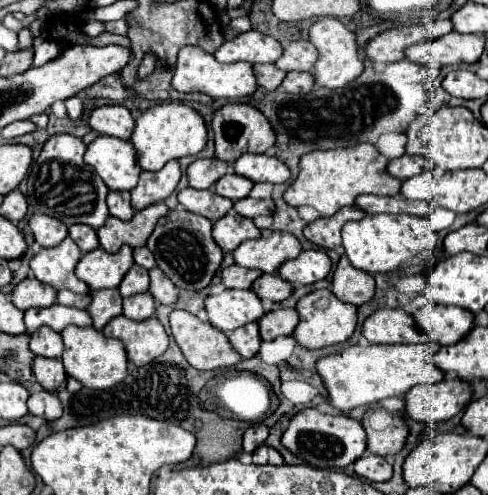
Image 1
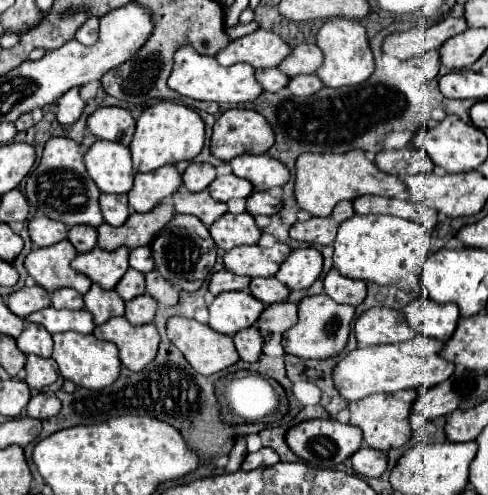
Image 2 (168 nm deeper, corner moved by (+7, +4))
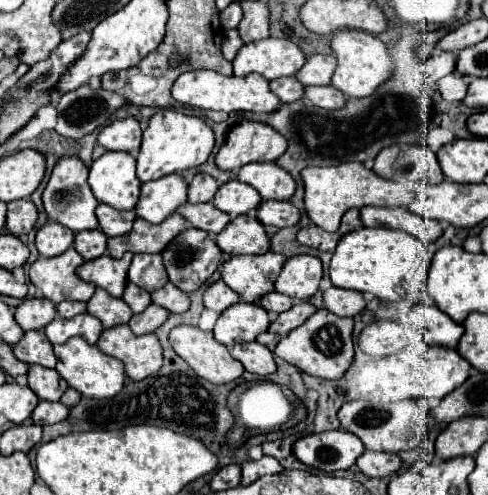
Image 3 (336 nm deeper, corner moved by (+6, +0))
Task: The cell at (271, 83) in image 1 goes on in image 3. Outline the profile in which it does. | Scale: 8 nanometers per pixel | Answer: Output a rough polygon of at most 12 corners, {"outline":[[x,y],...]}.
{"outline":[[279,77],[269,87],[283,103],[303,97],[295,77]]}

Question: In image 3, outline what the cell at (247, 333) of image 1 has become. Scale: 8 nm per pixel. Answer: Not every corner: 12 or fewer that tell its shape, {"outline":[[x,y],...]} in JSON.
{"outline":[[257,343],[231,347],[249,373],[273,373],[273,353]]}

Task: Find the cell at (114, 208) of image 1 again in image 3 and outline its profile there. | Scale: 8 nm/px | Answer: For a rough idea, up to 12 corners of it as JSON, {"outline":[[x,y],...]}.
{"outline":[[101,203],[97,207],[99,227],[117,237],[131,231],[135,211],[119,211]]}

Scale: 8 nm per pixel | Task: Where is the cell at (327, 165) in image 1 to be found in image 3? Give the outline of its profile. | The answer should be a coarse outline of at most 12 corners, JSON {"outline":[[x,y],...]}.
{"outline":[[363,163],[305,167],[305,211],[335,231],[351,207],[407,207],[413,193]]}

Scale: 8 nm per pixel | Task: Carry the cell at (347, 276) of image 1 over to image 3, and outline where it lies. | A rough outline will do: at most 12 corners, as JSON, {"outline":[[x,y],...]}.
{"outline":[[349,289],[323,291],[325,307],[339,317],[365,309],[363,295]]}

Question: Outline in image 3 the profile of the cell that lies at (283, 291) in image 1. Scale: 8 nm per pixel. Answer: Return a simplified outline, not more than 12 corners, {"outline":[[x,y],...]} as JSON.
{"outline":[[267,293],[259,305],[267,311],[291,309],[291,299],[277,293]]}

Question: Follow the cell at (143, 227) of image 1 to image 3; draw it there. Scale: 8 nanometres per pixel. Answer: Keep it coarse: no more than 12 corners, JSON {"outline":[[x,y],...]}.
{"outline":[[179,213],[163,223],[137,217],[131,233],[109,237],[107,253],[161,253],[187,221]]}

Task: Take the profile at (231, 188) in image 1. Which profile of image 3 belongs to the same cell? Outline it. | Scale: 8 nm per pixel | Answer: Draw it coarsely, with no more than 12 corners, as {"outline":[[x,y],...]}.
{"outline":[[233,179],[213,197],[217,209],[243,215],[257,209],[261,195]]}

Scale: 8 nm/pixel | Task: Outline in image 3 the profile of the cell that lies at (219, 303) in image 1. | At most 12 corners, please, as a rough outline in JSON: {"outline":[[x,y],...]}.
{"outline":[[239,301],[219,315],[219,343],[253,341],[267,331],[269,315]]}

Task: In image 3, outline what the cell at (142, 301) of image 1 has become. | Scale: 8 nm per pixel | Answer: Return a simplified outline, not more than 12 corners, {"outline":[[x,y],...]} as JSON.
{"outline":[[151,303],[131,317],[135,335],[153,333],[169,311]]}

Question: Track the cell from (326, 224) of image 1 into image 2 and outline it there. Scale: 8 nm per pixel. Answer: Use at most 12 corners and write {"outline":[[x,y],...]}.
{"outline":[[352,201],[336,205],[326,219],[310,217],[290,229],[296,241],[332,245],[342,221],[354,215]]}

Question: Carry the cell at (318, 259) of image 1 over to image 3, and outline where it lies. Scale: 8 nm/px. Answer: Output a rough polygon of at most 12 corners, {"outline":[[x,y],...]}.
{"outline":[[315,255],[289,257],[275,291],[305,301],[323,275]]}

